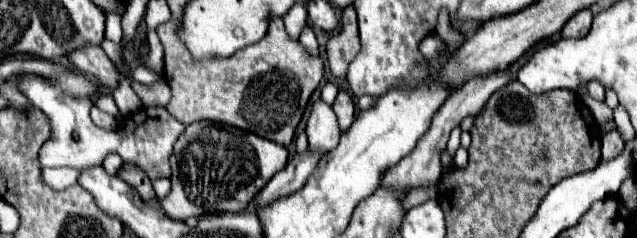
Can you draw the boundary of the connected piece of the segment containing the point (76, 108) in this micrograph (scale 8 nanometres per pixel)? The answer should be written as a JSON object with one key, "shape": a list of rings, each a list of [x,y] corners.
{"shape":[[[20,74],[16,86],[20,86],[22,94],[32,102],[32,106],[40,108],[52,122],[52,138],[40,150],[40,164],[44,168],[70,166],[82,170],[88,166],[98,166],[106,154],[118,152],[124,162],[132,162],[144,168],[150,180],[170,176],[168,158],[172,154],[176,138],[184,132],[186,126],[176,122],[176,118],[168,114],[166,108],[142,108],[134,116],[126,118],[126,126],[122,132],[102,130],[90,120],[90,100],[64,94],[56,80],[46,80],[38,74]]]}

